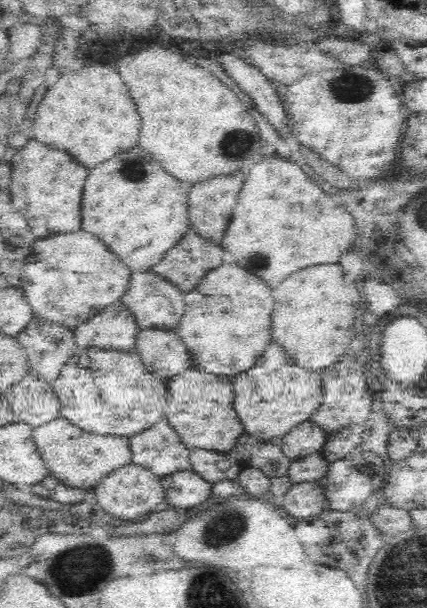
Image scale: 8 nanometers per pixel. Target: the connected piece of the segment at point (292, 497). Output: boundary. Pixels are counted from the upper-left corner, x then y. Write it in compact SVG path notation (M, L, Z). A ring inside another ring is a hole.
M317 480L293 483L290 491L282 495L278 500L283 513L294 522L295 518L316 515L316 509L321 509L326 505L324 487L322 486L318 489L316 485L321 484Z

